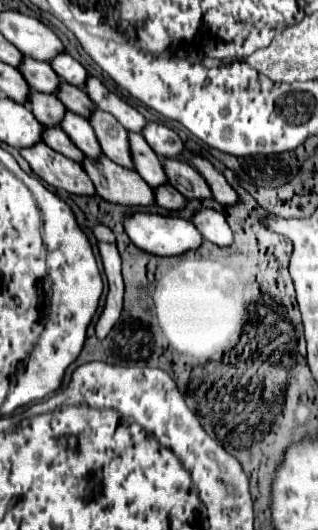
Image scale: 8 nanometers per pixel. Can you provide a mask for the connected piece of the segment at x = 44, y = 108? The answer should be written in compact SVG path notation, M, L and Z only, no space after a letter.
M34 90L30 92L28 108L36 116L36 120L46 126L58 126L66 112L66 106L56 98L56 94L46 96L44 92L34 92Z

